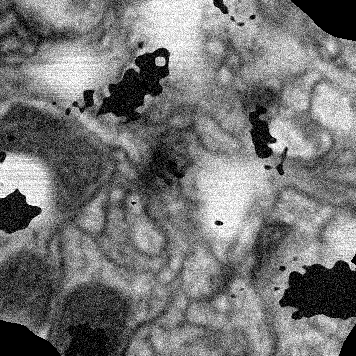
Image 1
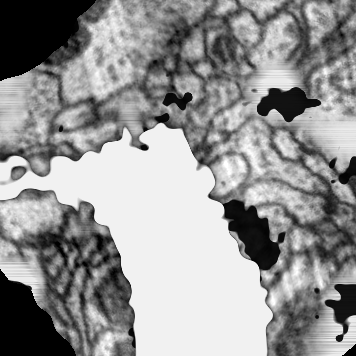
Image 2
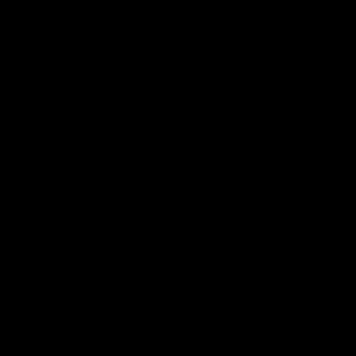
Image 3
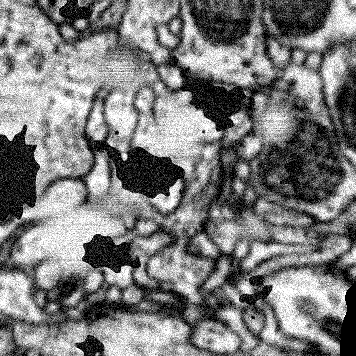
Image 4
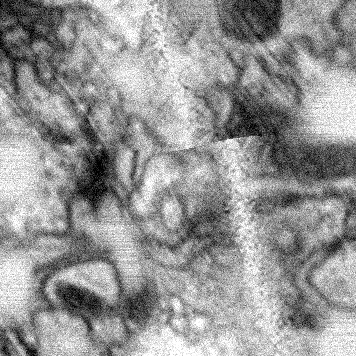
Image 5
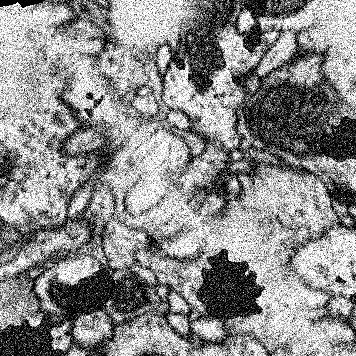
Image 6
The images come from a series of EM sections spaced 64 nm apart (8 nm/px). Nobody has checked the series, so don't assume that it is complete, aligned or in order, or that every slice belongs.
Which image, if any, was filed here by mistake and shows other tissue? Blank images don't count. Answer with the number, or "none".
none

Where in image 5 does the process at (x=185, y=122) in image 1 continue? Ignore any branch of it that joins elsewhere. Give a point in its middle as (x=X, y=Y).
(x=192, y=245)

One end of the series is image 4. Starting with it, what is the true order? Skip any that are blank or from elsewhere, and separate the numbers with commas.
4, 2, 1, 5, 6

